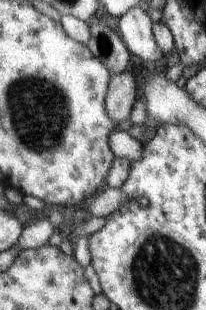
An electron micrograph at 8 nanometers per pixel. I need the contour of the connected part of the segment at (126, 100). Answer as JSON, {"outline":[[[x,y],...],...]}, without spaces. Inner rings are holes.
{"outline":[[[130,71],[112,74],[109,78],[108,92],[105,98],[106,114],[114,124],[120,124],[130,118],[138,96],[136,78]]]}

